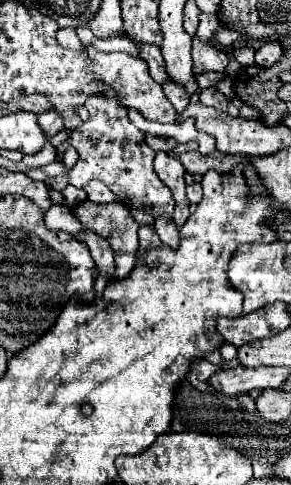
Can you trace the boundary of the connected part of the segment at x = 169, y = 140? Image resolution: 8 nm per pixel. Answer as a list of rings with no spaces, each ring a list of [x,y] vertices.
[[[146,135],[146,143],[154,151],[170,151],[178,145],[178,141],[174,137],[156,137],[156,135]]]

